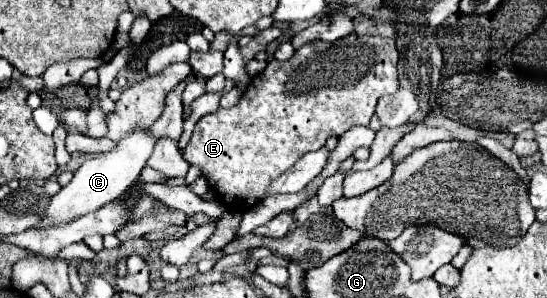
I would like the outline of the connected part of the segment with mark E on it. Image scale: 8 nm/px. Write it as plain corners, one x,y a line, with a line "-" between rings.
345,36
337,42
311,42
301,46
291,60
271,60
263,74
243,92
237,106
201,118
183,152
189,166
199,166
201,174
219,194
229,210
245,210
267,196
267,186
277,174
283,174
307,152
319,150
329,136
341,136
351,126
369,126
375,104
381,96
393,94
399,88
397,80
397,48
393,38
381,36

